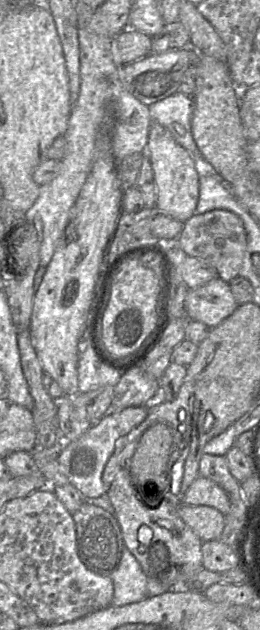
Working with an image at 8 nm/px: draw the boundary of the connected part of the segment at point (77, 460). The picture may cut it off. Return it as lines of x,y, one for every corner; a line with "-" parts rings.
146,405
129,407
114,414
105,414
97,424
89,427
77,440
60,450
56,458
60,471
67,477
68,484
77,489
84,499
105,494
102,472
115,451
117,440
140,425
147,415

